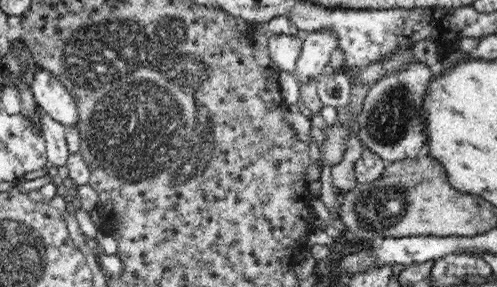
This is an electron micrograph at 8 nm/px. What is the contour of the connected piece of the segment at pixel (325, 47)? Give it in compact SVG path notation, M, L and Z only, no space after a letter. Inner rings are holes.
M324 28L319 32L307 32L303 36L300 57L292 74L297 82L318 79L328 65L332 51L338 48L338 36L334 30Z

